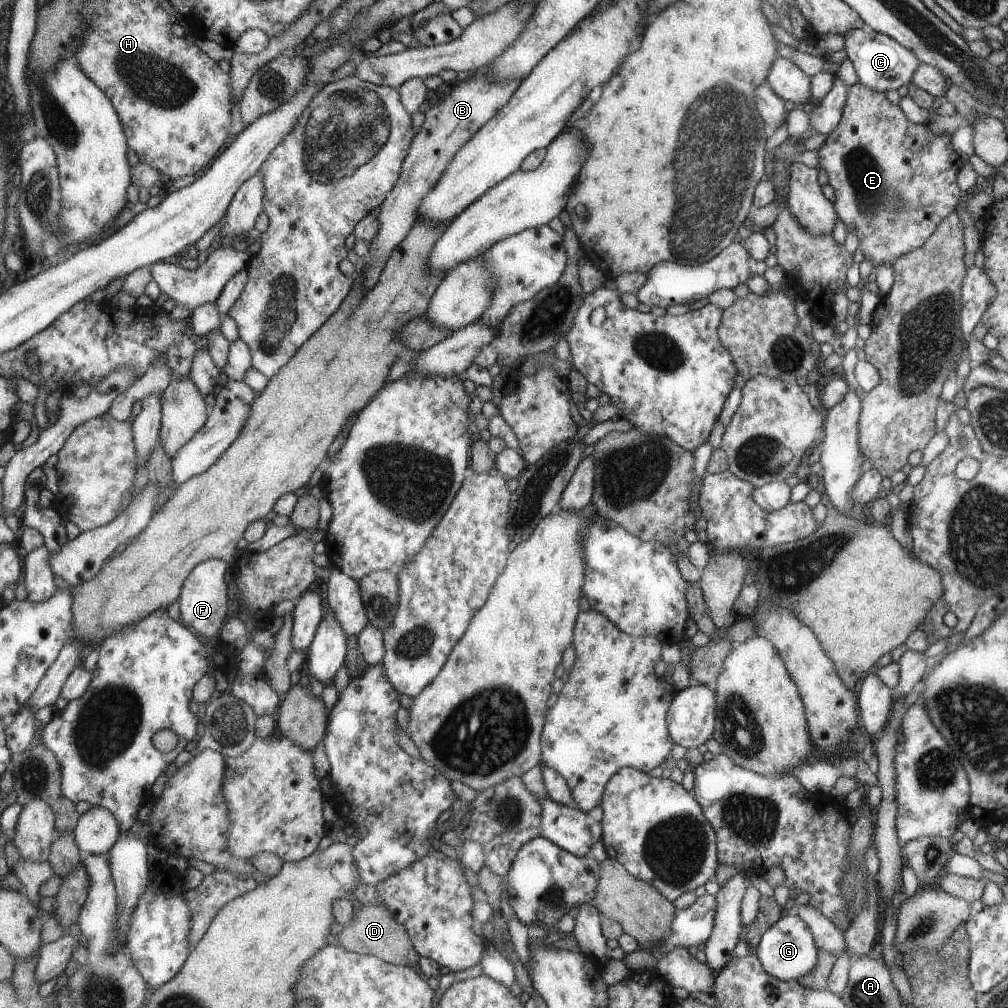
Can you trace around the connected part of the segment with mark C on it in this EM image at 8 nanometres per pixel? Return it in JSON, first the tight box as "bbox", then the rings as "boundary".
{"bbox":[843,29,920,93],"boundary":[[[861,29],[851,30],[844,36],[843,50],[847,59],[853,64],[853,69],[859,79],[859,84],[867,87],[869,91],[885,93],[907,85],[910,77],[920,64],[905,48],[895,43],[887,36],[875,32],[863,32]]]}

